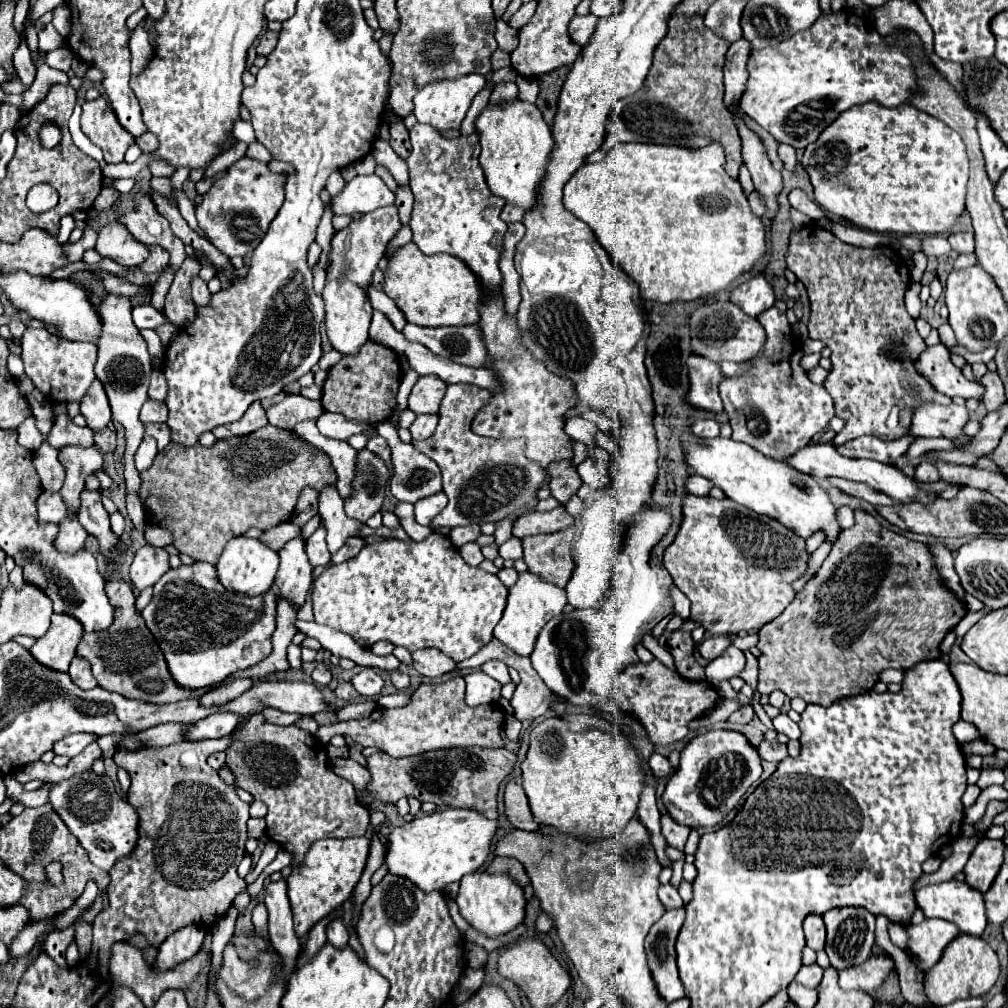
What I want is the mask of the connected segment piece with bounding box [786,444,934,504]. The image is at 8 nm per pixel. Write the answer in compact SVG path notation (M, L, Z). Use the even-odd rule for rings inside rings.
M812 444L812 446L804 446L800 448L796 454L792 454L790 458L786 458L786 464L804 472L804 474L810 474L810 476L818 476L818 478L828 478L828 476L838 476L838 478L846 478L846 480L852 480L852 482L864 482L864 484L870 484L872 488L896 498L896 500L902 500L904 504L910 504L910 502L918 502L918 504L928 504L932 502L934 498L926 492L922 492L914 482L912 478L900 474L900 470L896 470L894 466L888 466L888 464L882 464L882 462L876 462L876 460L864 460L864 458L846 458L842 454L838 454L838 450L832 446L832 444Z

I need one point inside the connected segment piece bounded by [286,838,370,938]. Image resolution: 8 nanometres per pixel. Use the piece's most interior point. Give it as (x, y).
(324, 881)

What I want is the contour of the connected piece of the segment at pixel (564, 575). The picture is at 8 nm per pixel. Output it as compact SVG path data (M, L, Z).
M570 526L554 534L538 534L523 538L523 559L528 570L558 588L566 588L574 572L574 536L576 526Z

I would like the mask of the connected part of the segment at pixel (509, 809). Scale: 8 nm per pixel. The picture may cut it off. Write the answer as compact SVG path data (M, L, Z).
M514 776L508 780L504 790L504 814L510 820L510 824L518 830L534 832L538 826L532 822L532 814L528 810L528 800L522 788L522 778Z

